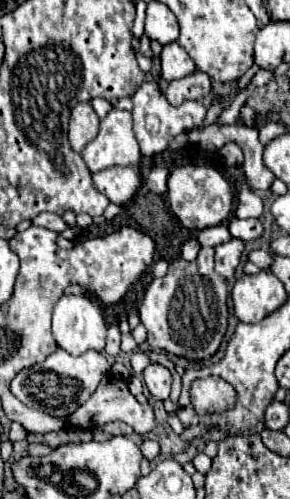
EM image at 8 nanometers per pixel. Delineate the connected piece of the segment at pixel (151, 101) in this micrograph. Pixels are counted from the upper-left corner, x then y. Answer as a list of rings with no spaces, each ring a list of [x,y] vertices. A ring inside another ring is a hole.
[[[144,83],[132,97],[134,109],[132,109],[132,117],[134,117],[134,135],[140,143],[140,151],[142,155],[156,155],[162,153],[168,143],[182,131],[190,131],[194,127],[198,127],[204,117],[206,117],[206,107],[200,101],[186,101],[180,107],[172,107],[168,105],[164,93],[160,91],[158,83]]]

